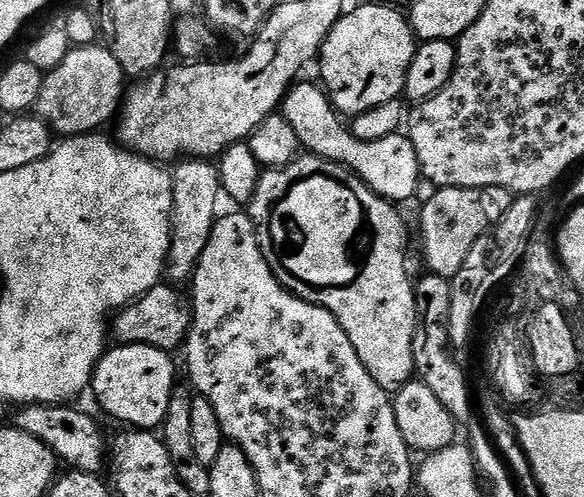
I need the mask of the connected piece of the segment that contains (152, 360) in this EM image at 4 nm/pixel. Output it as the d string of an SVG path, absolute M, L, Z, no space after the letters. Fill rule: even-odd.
M123 343L109 348L96 364L92 373L90 393L96 396L96 401L116 421L125 421L132 429L156 431L161 428L168 414L173 389L177 388L176 365L172 362L173 354L166 349L153 345L126 345Z

